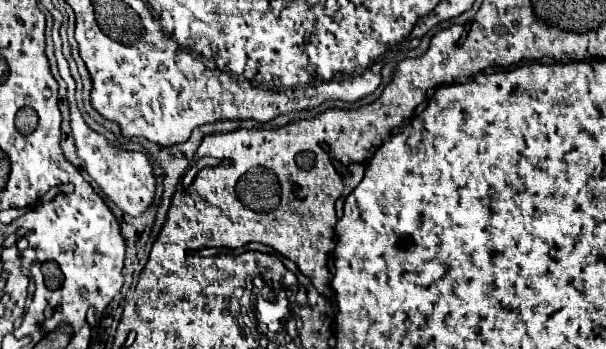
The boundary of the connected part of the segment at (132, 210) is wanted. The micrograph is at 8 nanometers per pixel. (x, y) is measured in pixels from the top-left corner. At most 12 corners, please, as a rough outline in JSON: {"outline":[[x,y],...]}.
{"outline":[[61,51],[71,133],[85,171],[127,215],[153,201],[145,153],[123,151],[91,131],[75,103],[75,81]]}

